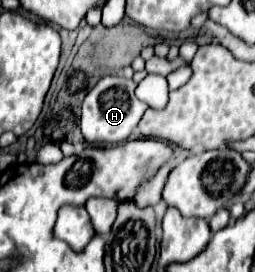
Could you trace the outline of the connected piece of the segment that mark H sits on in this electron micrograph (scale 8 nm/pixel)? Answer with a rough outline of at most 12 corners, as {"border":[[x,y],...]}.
{"border":[[102,78],[82,102],[88,144],[118,144],[148,108],[134,80]]}

